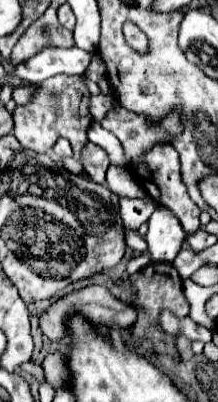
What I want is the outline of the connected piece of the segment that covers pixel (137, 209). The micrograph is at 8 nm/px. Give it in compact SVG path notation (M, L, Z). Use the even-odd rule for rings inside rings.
M122 197L120 199L120 211L122 211L122 221L126 229L138 229L142 223L148 221L152 211L156 209L156 203L150 197Z

